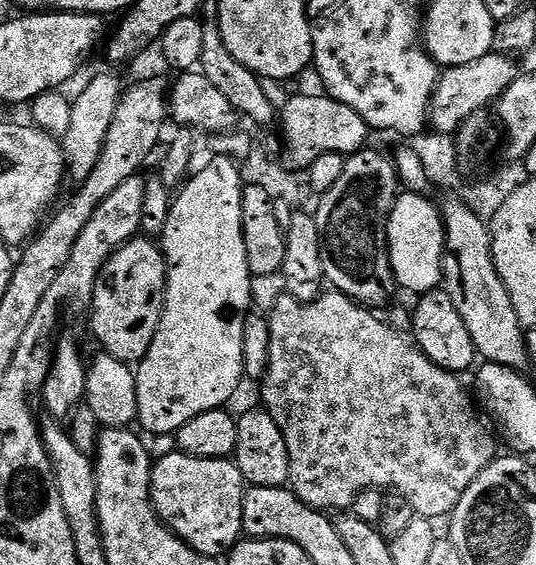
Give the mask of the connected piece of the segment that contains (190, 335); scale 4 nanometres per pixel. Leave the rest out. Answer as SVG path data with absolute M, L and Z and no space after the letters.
M218 158L215 164L193 173L173 197L167 225L160 237L166 260L166 303L148 354L136 365L136 402L139 425L158 436L177 433L196 414L229 405L238 383L244 380L244 324L251 311L251 274L244 262L242 243L242 190L244 183L237 163Z

